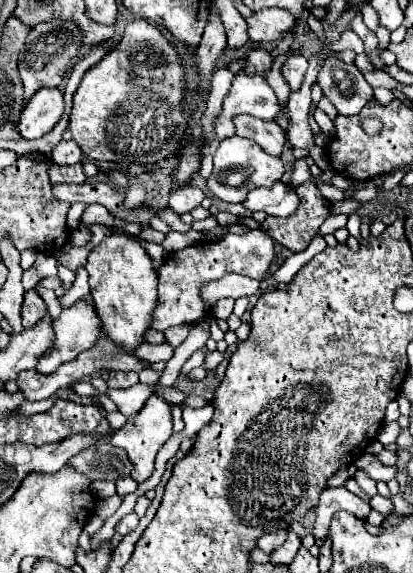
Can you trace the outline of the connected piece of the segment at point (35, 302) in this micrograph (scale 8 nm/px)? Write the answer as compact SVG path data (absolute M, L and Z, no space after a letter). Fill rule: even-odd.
M35 290L25 292L23 310L21 310L23 326L25 326L25 328L35 326L35 322L39 322L39 320L41 320L45 314L47 314L47 306L45 306L45 302L39 298L39 294L37 294Z

